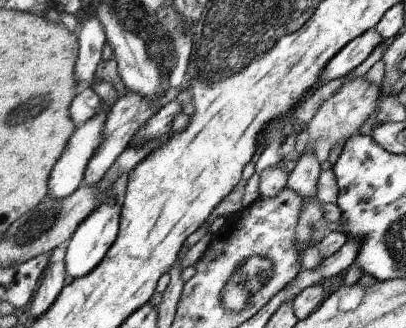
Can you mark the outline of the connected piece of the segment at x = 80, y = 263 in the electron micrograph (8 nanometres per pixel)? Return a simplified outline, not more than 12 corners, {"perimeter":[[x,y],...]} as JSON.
{"perimeter":[[100,204],[66,243],[66,274],[92,272],[120,231],[120,206]]}

